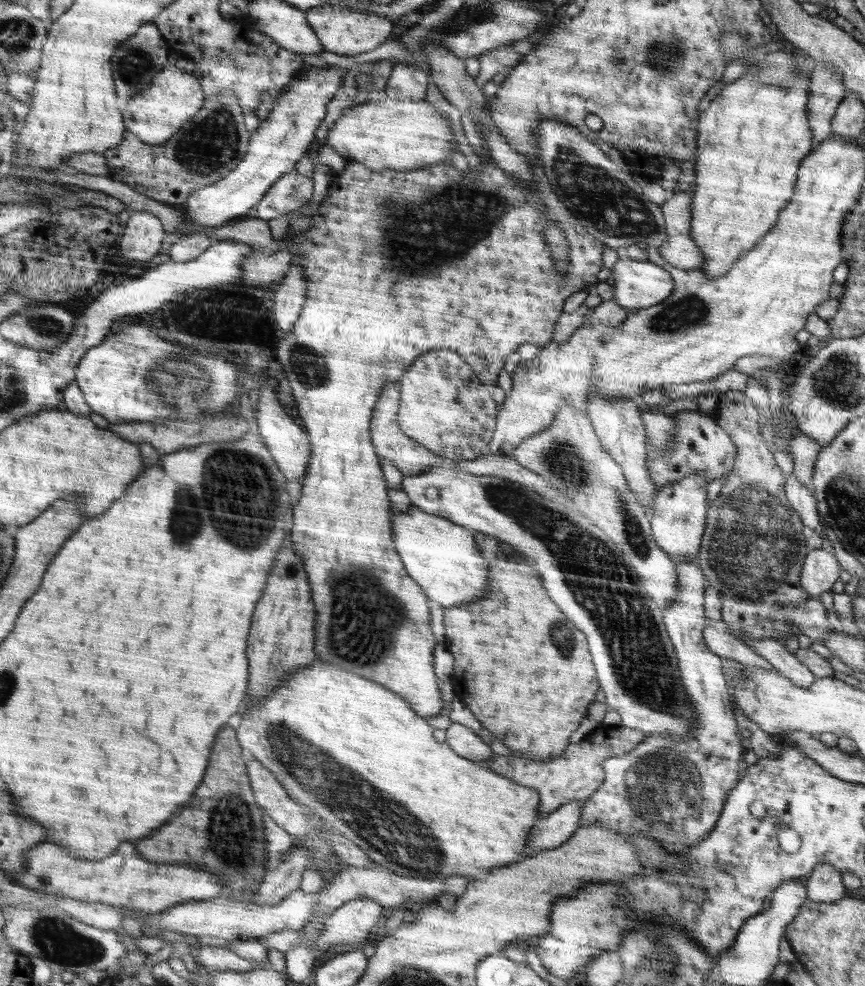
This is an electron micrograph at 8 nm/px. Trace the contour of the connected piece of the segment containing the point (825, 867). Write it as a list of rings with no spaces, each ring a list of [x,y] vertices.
[[[829,862],[816,864],[809,874],[805,886],[807,900],[831,903],[844,898],[847,888],[842,882],[841,873]]]

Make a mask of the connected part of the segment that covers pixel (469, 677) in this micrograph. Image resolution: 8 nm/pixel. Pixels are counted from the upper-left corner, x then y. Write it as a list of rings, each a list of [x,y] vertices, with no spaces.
[[[504,553],[502,558],[492,562],[488,581],[490,589],[485,597],[444,610],[446,645],[455,660],[451,682],[454,693],[484,728],[507,745],[512,756],[516,754],[536,762],[558,759],[570,744],[572,732],[578,728],[578,722],[584,720],[588,706],[598,692],[596,670],[588,652],[586,636],[551,600],[542,580],[528,566],[522,553]]]

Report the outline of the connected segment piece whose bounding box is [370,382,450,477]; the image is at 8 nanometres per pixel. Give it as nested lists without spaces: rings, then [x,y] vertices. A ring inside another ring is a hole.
[[[386,383],[383,386],[382,392],[379,394],[379,400],[375,404],[375,410],[372,411],[371,420],[371,441],[375,445],[377,456],[382,460],[390,461],[396,468],[400,470],[404,477],[420,474],[427,471],[433,466],[440,466],[442,463],[447,463],[449,459],[437,456],[436,453],[430,452],[423,445],[412,440],[407,434],[400,432],[398,412],[401,404],[401,390],[394,383]]]

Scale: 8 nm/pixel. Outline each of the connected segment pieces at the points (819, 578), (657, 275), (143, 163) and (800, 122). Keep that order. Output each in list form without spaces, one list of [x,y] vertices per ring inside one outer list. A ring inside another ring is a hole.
[[[823,546],[812,550],[806,556],[800,571],[800,586],[809,596],[818,597],[822,592],[830,591],[841,572],[840,563],[832,551]]]
[[[622,253],[611,271],[615,280],[613,287],[615,292],[614,300],[621,307],[630,308],[634,311],[645,307],[654,307],[655,304],[662,303],[663,300],[671,296],[673,288],[675,288],[673,278],[668,276],[667,266],[661,263],[653,263],[649,260],[632,260]]]
[[[232,92],[207,99],[191,120],[185,122],[166,144],[148,145],[132,132],[126,132],[118,147],[104,151],[108,178],[119,180],[147,198],[167,205],[186,204],[188,195],[218,182],[234,171],[251,142],[246,130],[243,108]]]
[[[795,51],[794,55],[798,55],[800,76],[796,78],[796,82],[790,82],[788,88],[764,84],[748,72],[736,82],[725,86],[700,115],[696,133],[697,157],[693,162],[697,185],[690,192],[690,208],[693,214],[692,236],[705,254],[705,264],[700,270],[711,279],[724,276],[776,224],[780,209],[788,204],[794,194],[794,183],[801,160],[813,149],[812,128],[808,126],[806,106],[810,76],[804,65],[804,54]]]

